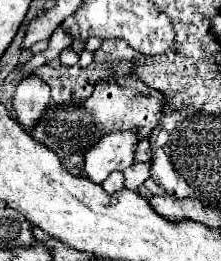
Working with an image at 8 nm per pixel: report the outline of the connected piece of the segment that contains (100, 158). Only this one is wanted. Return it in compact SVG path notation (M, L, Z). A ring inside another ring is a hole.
M112 132L102 136L102 140L92 146L84 156L84 172L94 182L100 184L116 170L124 170L134 162L136 150L134 132Z

